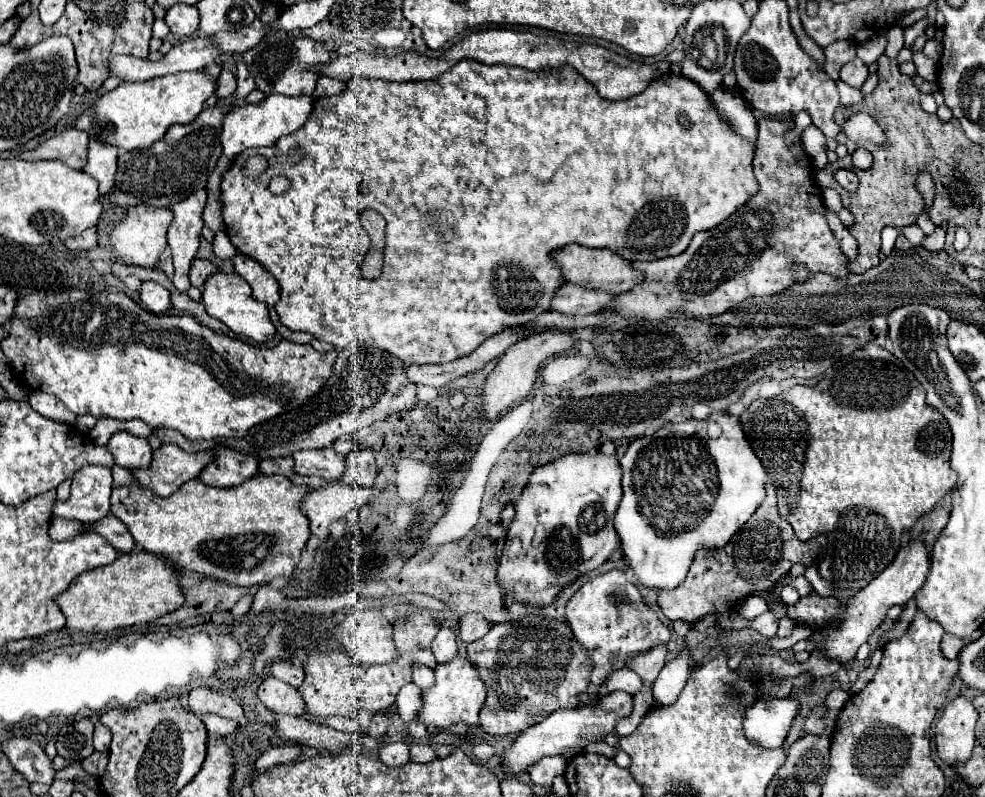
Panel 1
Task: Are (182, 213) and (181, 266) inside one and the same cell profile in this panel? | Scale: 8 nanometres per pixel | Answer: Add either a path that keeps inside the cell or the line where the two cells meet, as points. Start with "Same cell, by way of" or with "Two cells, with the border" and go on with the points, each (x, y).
Same cell, by way of (182, 240)

